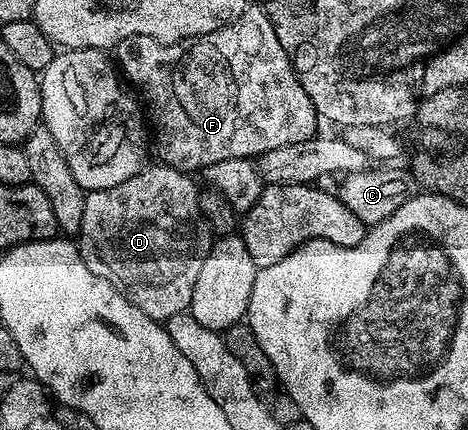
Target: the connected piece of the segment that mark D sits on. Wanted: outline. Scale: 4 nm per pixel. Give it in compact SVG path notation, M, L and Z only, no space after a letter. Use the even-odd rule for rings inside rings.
M147 164L138 174L132 175L130 179L125 179L114 187L87 192L84 203L84 219L80 223L80 231L76 234L76 244L88 271L92 271L92 275L100 275L100 279L108 279L108 283L112 283L112 287L116 287L116 291L120 291L120 295L124 295L124 299L128 303L140 307L140 311L144 311L144 315L148 315L152 320L165 323L172 315L189 310L192 303L192 287L196 287L196 278L200 275L200 267L204 264L204 259L208 259L212 248L212 234L200 211L198 203L200 189L199 186L194 186L194 181L190 178L193 176L189 172L174 169L170 165L153 164Z

